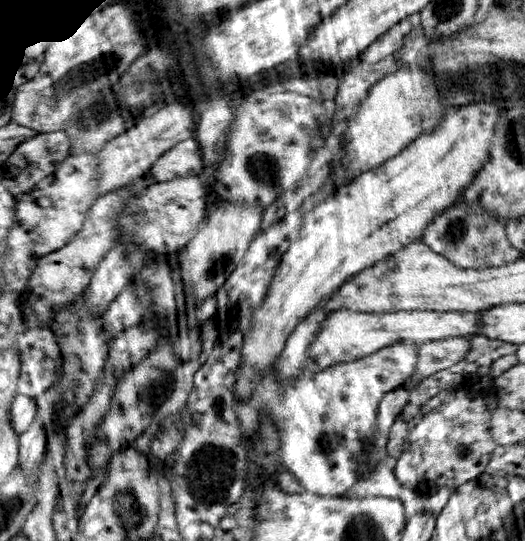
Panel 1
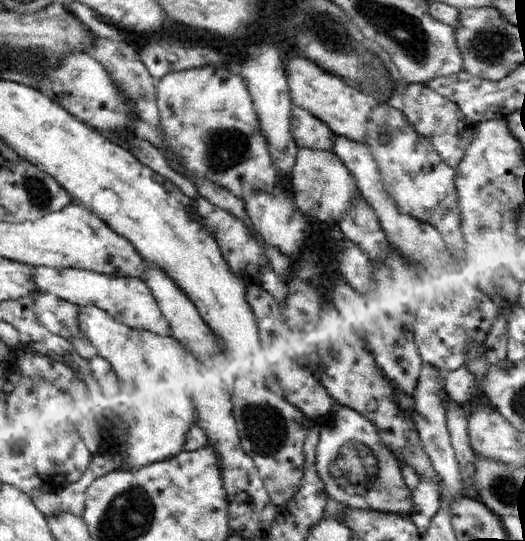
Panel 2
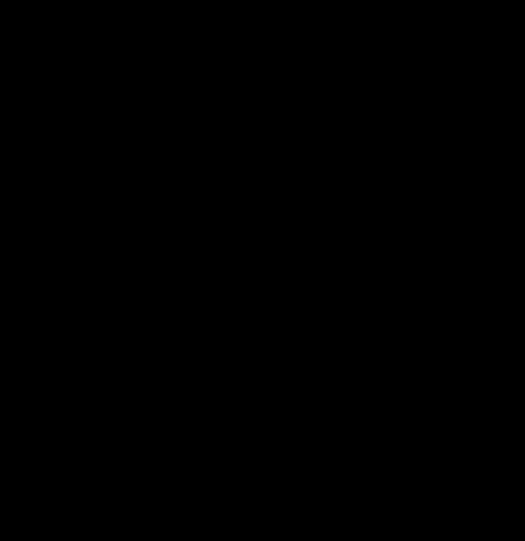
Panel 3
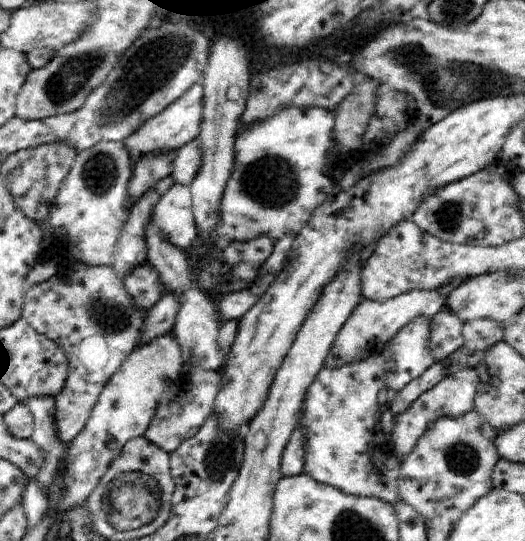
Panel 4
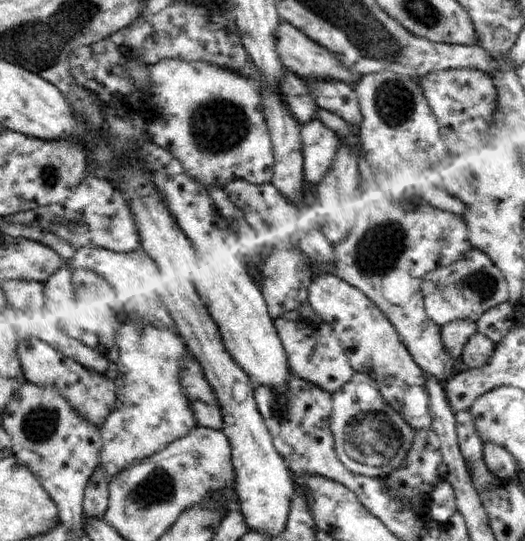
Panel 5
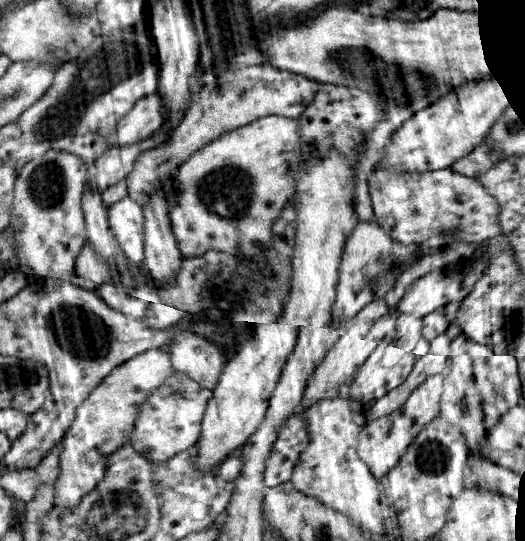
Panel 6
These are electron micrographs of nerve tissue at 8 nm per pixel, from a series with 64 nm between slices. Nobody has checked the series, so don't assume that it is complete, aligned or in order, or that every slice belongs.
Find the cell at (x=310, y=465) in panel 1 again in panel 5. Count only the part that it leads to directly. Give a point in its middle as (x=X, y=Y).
(x=151, y=410)

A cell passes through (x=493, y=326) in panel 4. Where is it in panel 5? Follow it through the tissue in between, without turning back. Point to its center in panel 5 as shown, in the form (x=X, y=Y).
(x=27, y=295)

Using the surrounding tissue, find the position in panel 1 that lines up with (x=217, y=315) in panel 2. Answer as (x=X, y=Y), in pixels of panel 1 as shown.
(x=267, y=351)

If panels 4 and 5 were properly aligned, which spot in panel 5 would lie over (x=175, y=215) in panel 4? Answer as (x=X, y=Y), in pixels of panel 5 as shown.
(x=323, y=151)

